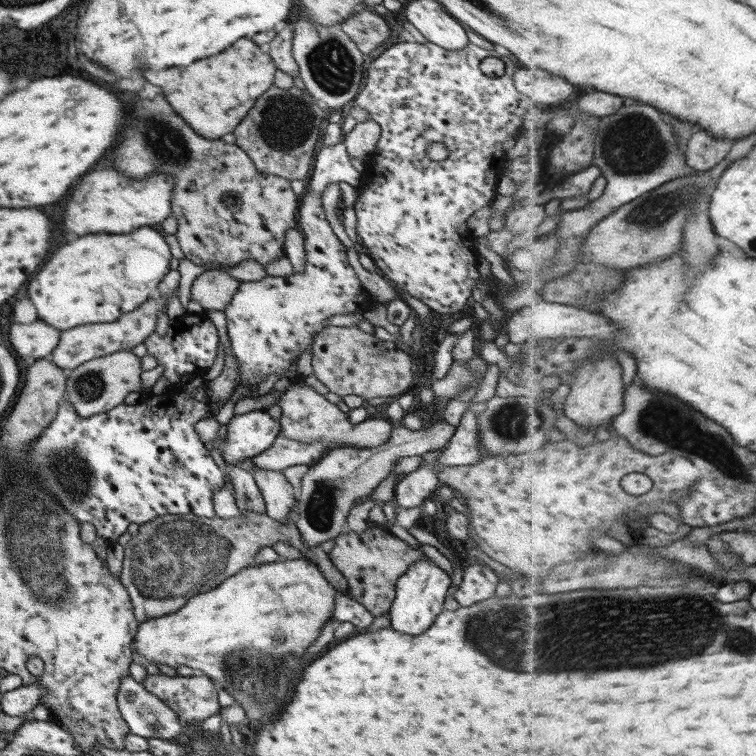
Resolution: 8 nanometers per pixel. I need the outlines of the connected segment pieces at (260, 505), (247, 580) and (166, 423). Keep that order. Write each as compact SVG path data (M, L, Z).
M226 461L225 464L227 472L232 477L234 499L240 512L247 509L256 514L266 514L265 501L255 484L252 470L243 469L240 465L228 464Z
M305 559L278 560L274 563L262 564L260 566L252 564L233 574L230 578L224 579L224 582L221 582L216 588L188 599L188 602L184 603L184 606L180 607L177 612L166 614L156 619L149 618L149 620L140 623L136 636L133 638L131 648L134 652L138 652L140 656L144 656L148 662L152 662L152 664L157 665L160 662L160 664L166 664L166 666L175 669L178 666L188 666L188 668L193 668L199 674L208 675L212 682L218 682L222 686L222 689L226 689L234 697L235 704L240 705L242 709L246 710L246 714L248 714L250 720L268 722L268 720L272 720L280 712L280 708L288 700L290 688L298 680L298 674L300 674L298 670L302 670L302 666L306 664L298 656L302 656L304 650L306 650L306 646L310 646L316 640L320 626L328 621L330 617L333 617L336 596L340 596L340 592L326 580L322 570L316 564L312 564L312 562L308 562Z
M206 381L192 392L179 384L163 394L151 392L134 406L122 403L108 412L82 418L72 402L64 398L59 404L56 418L24 454L24 465L78 523L92 523L97 536L106 542L116 542L131 522L142 525L166 514L213 518L216 512L212 496L224 487L224 473L195 432L194 424L203 418L210 418L207 417L209 412L216 416L229 399L224 402L212 400Z

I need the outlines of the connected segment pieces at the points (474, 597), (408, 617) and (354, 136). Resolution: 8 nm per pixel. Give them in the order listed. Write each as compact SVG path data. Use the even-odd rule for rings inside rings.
M474 561L466 567L463 580L454 597L459 605L470 606L496 595L500 575L494 572L486 563Z
M430 559L414 561L396 581L396 594L391 604L390 621L394 630L406 634L420 634L443 612L446 595L452 586L450 573Z
M364 120L357 122L352 132L344 134L343 142L351 158L365 161L376 151L380 138L381 126L374 120Z

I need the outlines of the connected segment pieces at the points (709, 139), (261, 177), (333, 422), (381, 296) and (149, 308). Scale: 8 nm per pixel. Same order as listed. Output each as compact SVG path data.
M701 130L690 140L688 164L703 173L715 169L730 154L734 144L736 142L716 139L714 135Z
M162 94L136 100L128 120L132 122L126 122L122 140L112 150L114 168L134 180L144 180L154 174L174 174L171 215L178 220L175 235L184 258L194 264L206 264L206 268L218 269L236 266L244 260L256 260L266 267L286 256L286 230L299 229L299 197L288 179L258 172L250 156L236 144L200 138L172 110Z
M301 379L292 381L276 401L276 406L281 408L280 435L283 437L298 440L302 443L312 443L312 441L328 441L337 446L350 446L360 448L376 448L382 446L390 440L392 426L385 419L367 419L352 424L348 415L338 408L338 406L326 399L322 395L304 385Z
M354 246L348 248L347 258L350 266L353 266L354 270L356 270L357 280L362 284L362 287L364 287L376 301L382 303L388 303L396 298L402 298L401 295L394 290L395 288L388 284L380 272L370 272L360 265L360 261L358 261L360 249L361 248L354 248Z
M155 294L146 302L143 302L136 310L119 315L114 322L94 323L91 325L80 325L61 331L58 345L54 347L49 358L66 371L84 364L92 359L103 357L118 351L132 350L137 344L143 343L144 339L152 336L156 328L158 314L167 312L166 300L161 295Z

